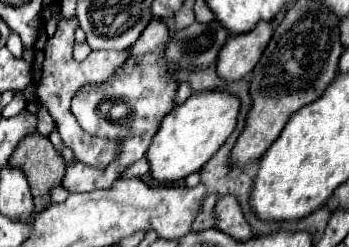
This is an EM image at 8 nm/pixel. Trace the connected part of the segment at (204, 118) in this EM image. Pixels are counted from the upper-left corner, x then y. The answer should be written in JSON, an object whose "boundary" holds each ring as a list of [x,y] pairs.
{"boundary":[[[206,90],[206,94],[192,94],[186,102],[178,104],[160,122],[160,130],[146,152],[152,176],[160,182],[176,182],[200,170],[234,132],[238,114],[240,102],[234,98],[234,94],[226,94],[226,90]]]}

